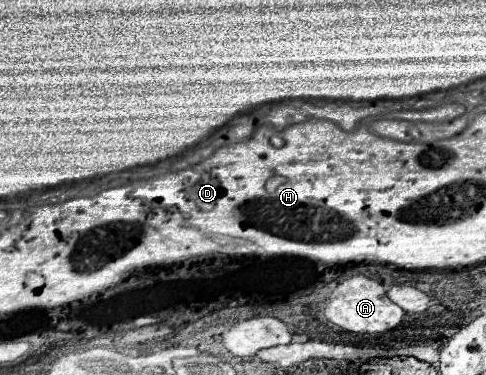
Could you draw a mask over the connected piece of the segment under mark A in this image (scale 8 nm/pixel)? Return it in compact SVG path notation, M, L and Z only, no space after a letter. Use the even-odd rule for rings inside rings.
M355 275L341 281L333 289L325 307L325 317L331 323L341 327L343 331L357 333L357 335L375 335L375 333L385 333L389 329L395 329L401 323L403 315L405 315L403 309L387 297L383 285L365 275Z

